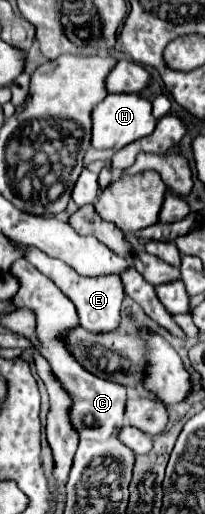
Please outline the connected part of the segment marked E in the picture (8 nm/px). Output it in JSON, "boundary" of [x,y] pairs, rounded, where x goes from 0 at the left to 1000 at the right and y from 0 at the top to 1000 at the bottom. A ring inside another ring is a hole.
{"boundary":[[[127,481],[127,504],[185,523],[205,527],[224,539],[244,539],[283,562],[302,562],[302,570],[322,570],[322,578],[341,578],[341,586],[361,586],[380,617],[390,617],[390,632],[429,644],[459,648],[498,648],[498,644],[556,644],[585,628],[585,593],[605,582],[605,558],[576,535],[478,535],[478,539],[410,539],[390,531],[371,531],[361,523],[341,523],[341,516],[234,500],[224,492],[166,484],[166,481]]]}

